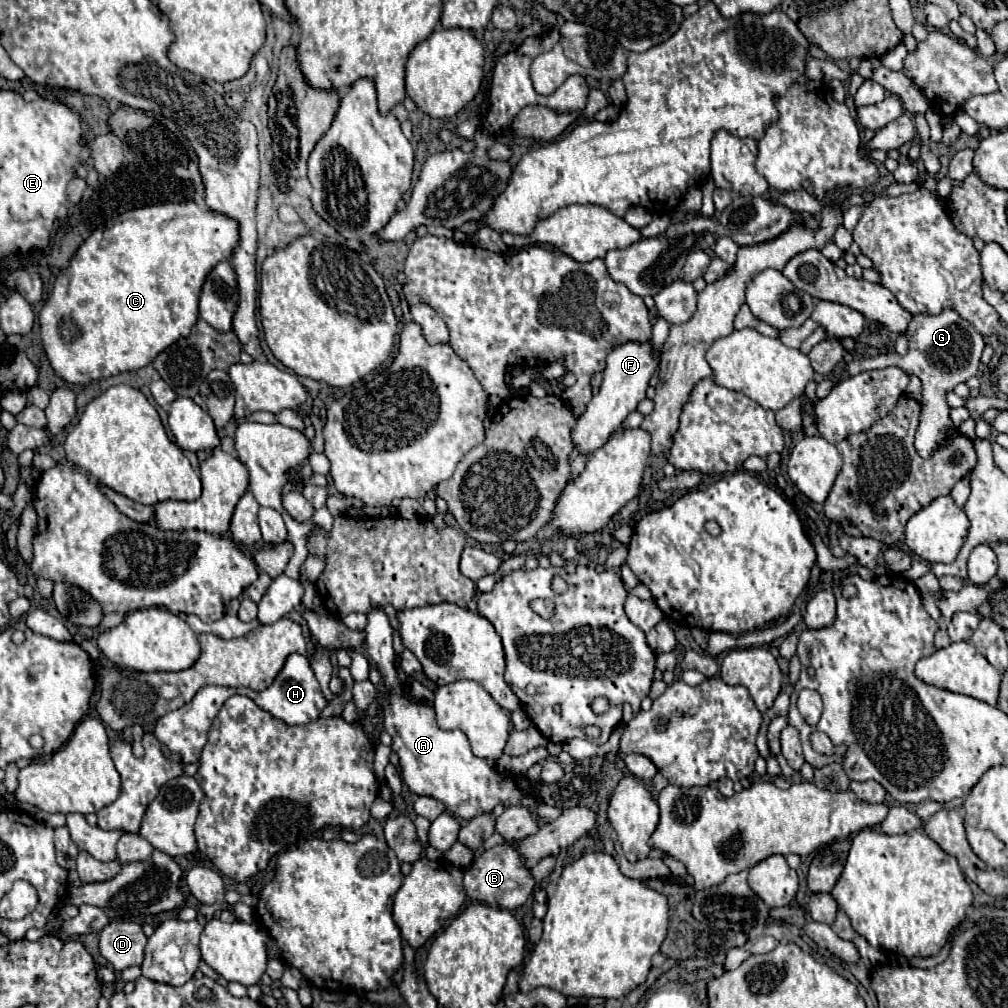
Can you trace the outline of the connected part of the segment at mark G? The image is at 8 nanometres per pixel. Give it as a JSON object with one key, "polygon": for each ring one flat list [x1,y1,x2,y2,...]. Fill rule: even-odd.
{"polygon":[[943,309,937,315,923,315,917,313,909,327,907,327,907,339,909,339,909,351,907,355,863,355,853,357,851,363,842,368,841,379,847,379,851,375,871,371,871,369,883,369,887,365,903,367,909,375,917,375,923,383,923,397,921,397,921,423,915,437,915,449,921,457,929,457,931,451,941,443,945,431,953,431,953,423,949,419,949,407,945,403,945,393,953,391,957,383,967,381,977,373,977,367,981,363,981,353,985,349,985,341,971,327,969,321,959,317,955,309]]}

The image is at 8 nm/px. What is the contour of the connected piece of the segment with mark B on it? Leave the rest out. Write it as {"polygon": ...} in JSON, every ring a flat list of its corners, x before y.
{"polygon":[[499,843,487,851,483,851,471,865,469,871,465,871,463,877,463,889,467,893,467,897,471,901,479,901,479,903,487,903,491,907,503,907,503,909,517,909,521,905,525,905,525,901,529,899,529,895,535,889,535,881,529,873,529,869,525,869,521,865,521,859,517,855,517,851,507,845,507,843]]}

